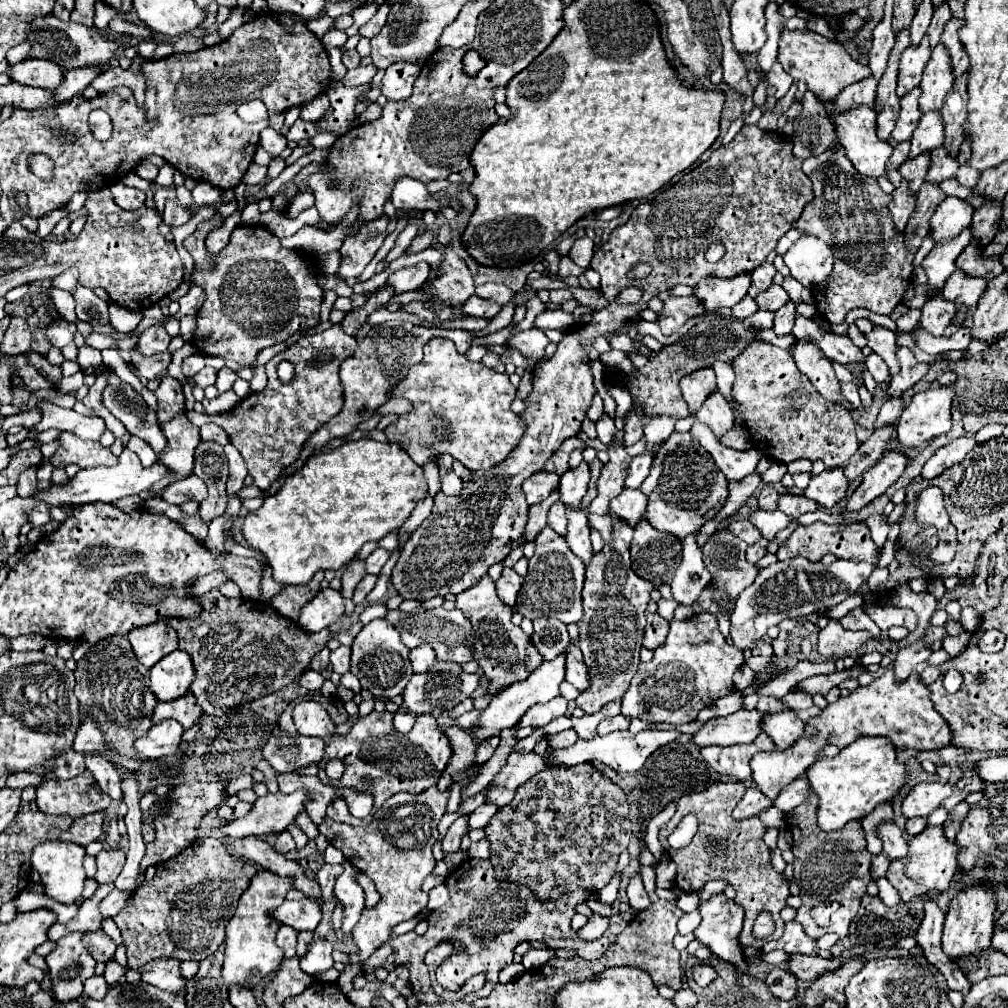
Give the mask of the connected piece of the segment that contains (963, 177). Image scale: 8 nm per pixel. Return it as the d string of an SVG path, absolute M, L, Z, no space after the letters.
M965 162L965 164L961 164L961 168L957 170L957 180L963 184L963 186L969 186L969 188L973 188L975 184L977 184L977 180L979 180L979 170L973 170L973 166L969 164L969 162Z

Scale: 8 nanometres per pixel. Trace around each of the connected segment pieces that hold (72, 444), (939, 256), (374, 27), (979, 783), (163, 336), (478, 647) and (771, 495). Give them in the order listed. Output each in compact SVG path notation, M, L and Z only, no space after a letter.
M61 432L55 442L57 442L57 450L49 458L49 462L55 468L65 468L71 462L75 462L81 468L117 464L117 456L113 456L109 448L101 446L101 442L81 442L71 432Z
M965 228L955 240L939 242L927 254L927 258L923 260L923 268L925 268L927 278L929 278L927 284L933 286L933 292L931 294L935 294L935 288L941 288L945 284L945 280L953 274L955 260L963 252L963 248L969 244L971 238L973 238L971 228Z
M385 2L385 4L379 6L377 14L375 14L367 24L363 24L363 26L359 28L359 34L365 36L365 38L371 38L371 36L375 36L377 32L381 32L381 28L383 28L383 24L385 24L385 20L387 20L387 14L389 14L389 4Z
M971 772L969 776L963 776L963 778L953 786L953 794L951 794L949 800L945 800L945 804L941 804L941 806L945 806L947 810L953 810L961 800L965 800L967 794L977 792L977 790L981 790L983 786L985 786L985 782L977 776L977 772Z
M153 324L149 326L141 336L139 336L139 344L137 350L145 356L153 356L159 352L167 352L171 336L165 332L165 328L161 324Z
M483 576L473 588L457 594L455 606L469 618L475 630L475 660L483 668L483 674L493 682L487 692L493 692L495 688L525 680L529 672L523 668L525 660L525 644L529 642L529 636L515 624L511 624L511 608L503 604L503 600L497 596L495 582L489 576Z
M765 484L761 490L759 490L759 508L763 510L777 510L777 498L779 498L779 492L773 490L773 486Z

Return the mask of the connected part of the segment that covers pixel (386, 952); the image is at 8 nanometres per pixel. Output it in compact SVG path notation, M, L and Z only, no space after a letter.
M469 858L455 872L451 872L449 878L445 880L445 886L447 886L451 898L445 906L437 908L435 912L431 912L427 916L429 930L423 936L409 932L409 934L393 936L391 940L387 940L365 962L363 974L373 974L377 970L377 966L383 966L387 970L395 968L395 966L407 966L411 972L409 982L411 982L415 996L425 1004L433 1004L433 996L437 996L437 994L429 986L429 970L427 970L423 958L425 958L427 950L431 950L433 946L437 946L441 940L447 940L447 938L461 942L467 950L475 950L475 960L483 960L483 972L487 974L487 982L481 990L467 994L467 996L489 996L489 992L493 990L493 986L497 982L499 970L503 966L511 964L515 946L525 942L525 940L527 942L541 940L549 948L575 950L577 956L581 956L585 960L599 958L609 948L607 938L581 940L577 936L577 932L571 928L575 904L581 900L587 900L591 894L589 890L579 888L577 892L563 894L557 900L545 900L543 902L533 894L533 890L527 884L497 880L491 862L489 860L477 860L477 858Z

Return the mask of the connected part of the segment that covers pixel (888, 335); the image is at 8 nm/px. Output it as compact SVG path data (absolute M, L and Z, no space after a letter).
M859 318L857 328L867 334L869 348L877 352L885 364L889 366L889 376L895 376L899 372L899 360L897 360L897 334L883 328L883 326L873 326L869 320Z

